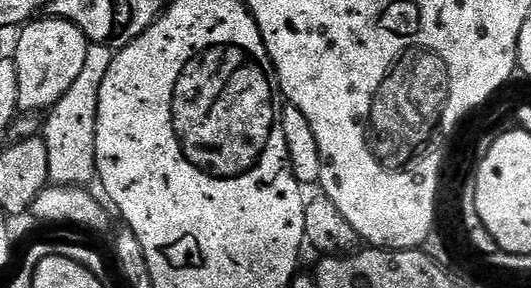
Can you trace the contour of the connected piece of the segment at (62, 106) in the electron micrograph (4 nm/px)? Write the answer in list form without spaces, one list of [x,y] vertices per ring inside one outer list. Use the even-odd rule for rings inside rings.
[[[90,45],[83,72],[79,72],[75,84],[71,84],[71,88],[67,88],[65,95],[48,111],[49,119],[43,122],[43,137],[47,144],[50,183],[59,186],[85,186],[89,181],[94,181],[97,172],[95,132],[99,88],[103,84],[103,76],[107,76],[107,68],[111,68],[114,53],[111,46]]]

